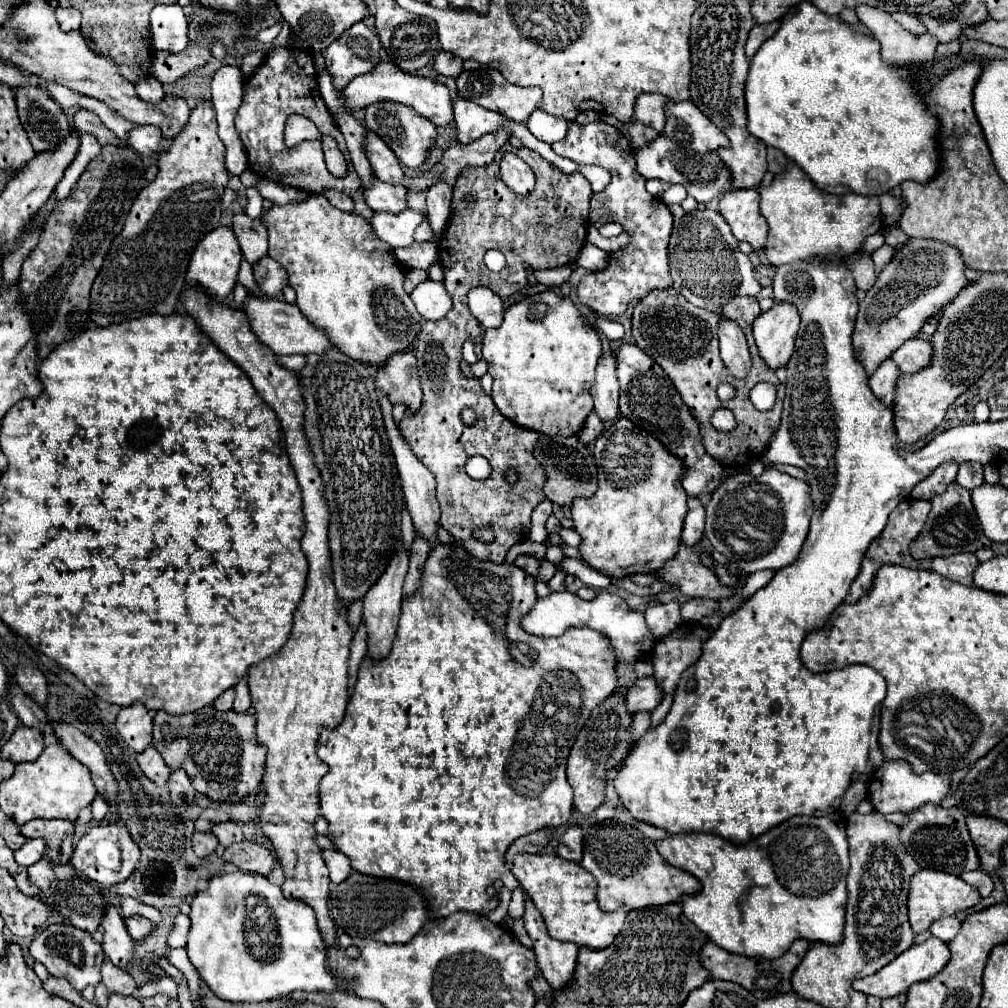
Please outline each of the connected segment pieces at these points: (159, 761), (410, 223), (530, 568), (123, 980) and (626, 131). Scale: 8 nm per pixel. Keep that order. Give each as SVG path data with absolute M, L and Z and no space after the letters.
M147 747L143 753L137 755L137 763L141 767L141 771L159 787L163 787L171 775L171 769L163 763L163 757L159 755L159 751L155 751L155 747Z
M407 209L403 215L383 215L375 213L371 225L379 239L389 243L393 249L397 247L411 247L415 243L415 229L421 223L423 213Z
M519 555L517 557L517 561L515 561L515 565L519 565L521 569L525 569L529 575L533 575L533 577L537 577L537 571L539 571L539 567L541 567L541 557L535 557L535 555Z
M105 961L105 963L103 963L101 975L103 975L103 983L107 985L109 993L135 995L137 985L135 985L133 977L131 977L127 971L119 971L119 967L115 967L111 961Z
M635 121L627 123L627 125L621 129L621 133L629 139L629 143L631 143L633 149L641 149L641 147L649 145L651 141L655 141L655 139L659 137L659 133L657 133L655 129L645 127L645 125L641 125L641 123L635 123Z

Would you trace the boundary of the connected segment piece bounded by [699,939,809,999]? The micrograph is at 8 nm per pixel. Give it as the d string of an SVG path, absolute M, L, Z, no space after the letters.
M797 939L791 945L791 949L785 955L781 955L779 959L759 959L759 957L743 957L743 955L735 955L735 953L723 951L713 941L707 941L703 945L703 949L701 949L699 959L701 959L703 967L707 967L707 971L711 973L713 979L723 979L723 981L739 983L741 987L751 991L757 999L767 999L767 997L775 997L775 995L791 991L791 973L799 965L799 961L803 959L807 947L809 947L809 941Z

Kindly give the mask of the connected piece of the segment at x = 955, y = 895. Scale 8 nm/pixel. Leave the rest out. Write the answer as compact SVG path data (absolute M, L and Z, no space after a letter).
M921 869L911 879L911 891L909 891L909 901L907 901L909 903L907 905L909 907L909 923L915 933L921 933L921 931L929 929L929 925L935 919L965 911L965 909L977 905L979 901L981 901L979 891L975 887L971 887L969 883L963 883L963 879L959 879L951 873L935 871L935 869Z

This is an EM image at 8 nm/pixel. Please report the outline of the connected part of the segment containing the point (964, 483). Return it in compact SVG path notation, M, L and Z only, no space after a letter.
M965 461L965 463L961 463L955 481L961 487L969 489L969 491L975 489L975 487L979 487L979 485L983 485L983 465L977 463L977 461Z

